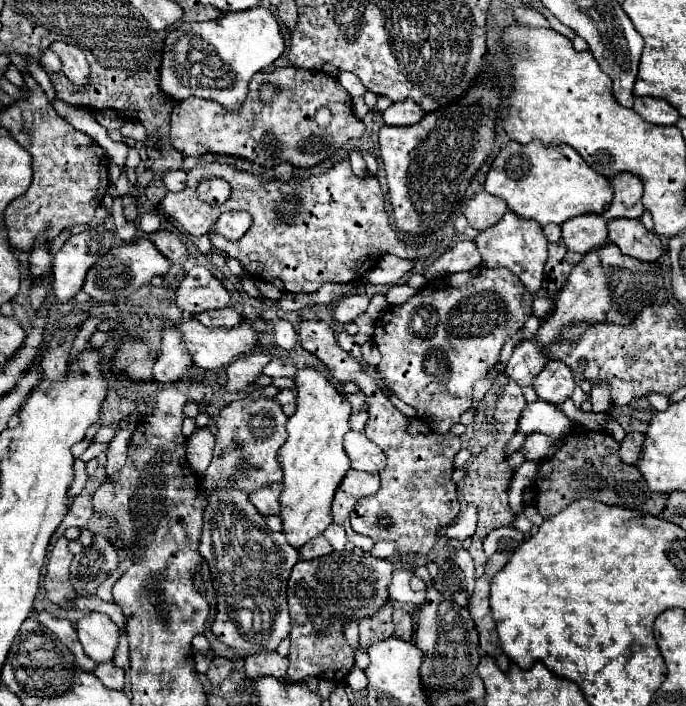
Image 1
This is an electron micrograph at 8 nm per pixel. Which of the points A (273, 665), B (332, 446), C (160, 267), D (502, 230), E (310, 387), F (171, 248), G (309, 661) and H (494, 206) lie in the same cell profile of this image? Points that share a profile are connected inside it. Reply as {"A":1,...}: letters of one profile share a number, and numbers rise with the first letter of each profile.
{"A":1,"B":2,"C":3,"D":4,"E":2,"F":5,"G":6,"H":7}

